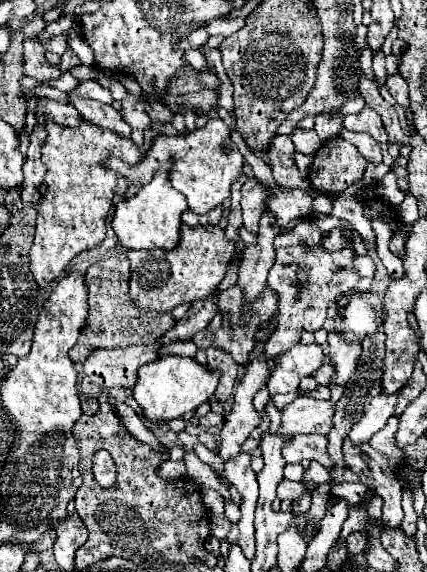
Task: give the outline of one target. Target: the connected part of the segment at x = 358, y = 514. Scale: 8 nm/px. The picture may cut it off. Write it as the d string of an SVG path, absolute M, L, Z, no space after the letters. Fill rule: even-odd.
M363 504L353 506L353 508L349 510L349 520L343 524L343 532L341 532L341 536L339 536L339 540L337 540L337 542L345 542L349 534L353 534L353 532L357 532L357 530L365 528L365 526L367 526L367 522L369 522L369 516L367 516L367 512L365 512Z

